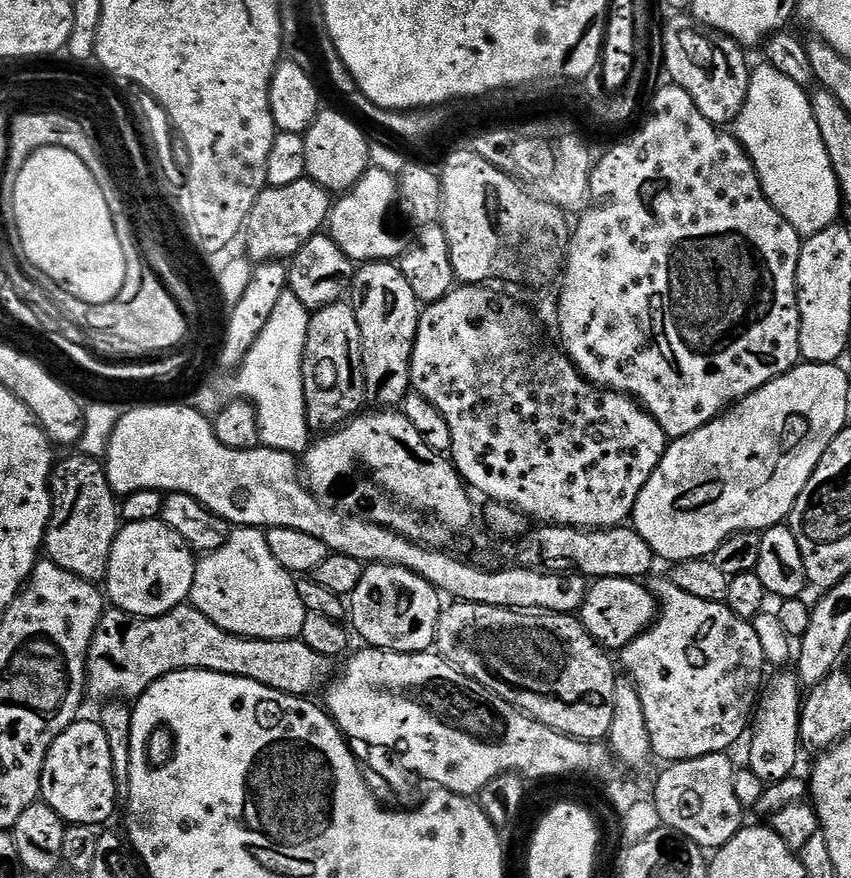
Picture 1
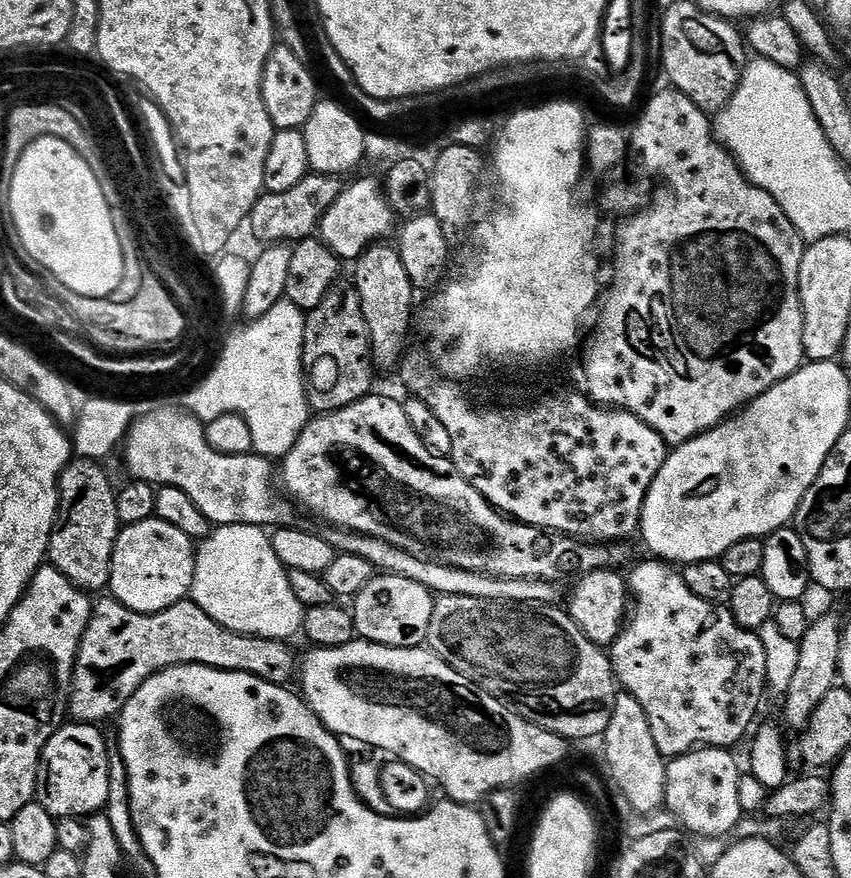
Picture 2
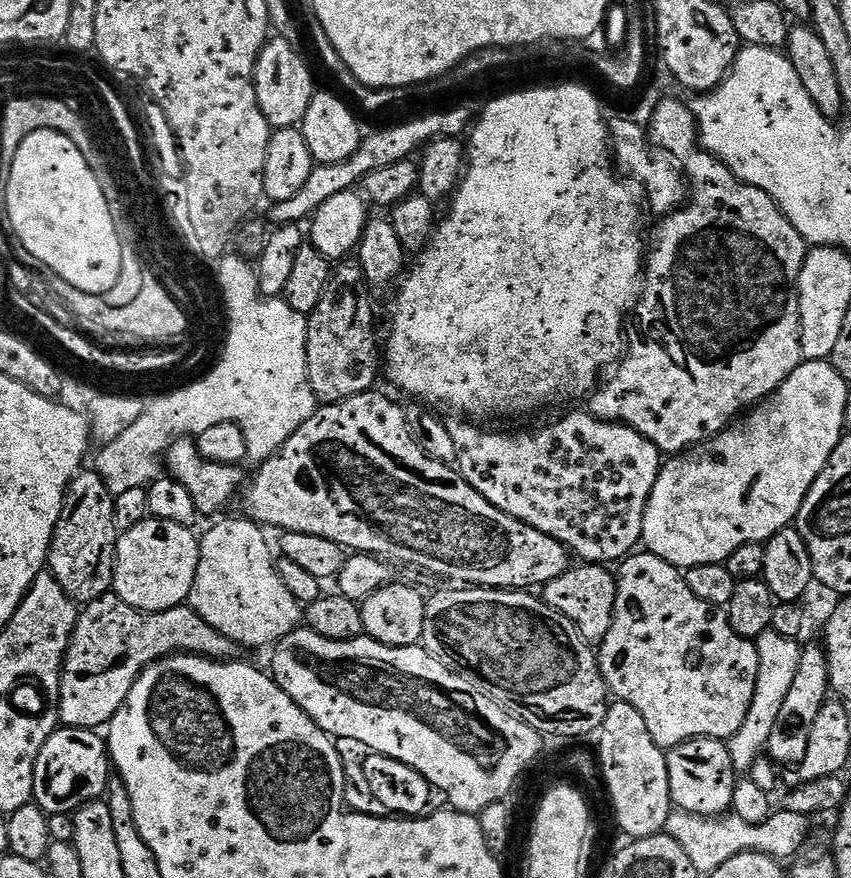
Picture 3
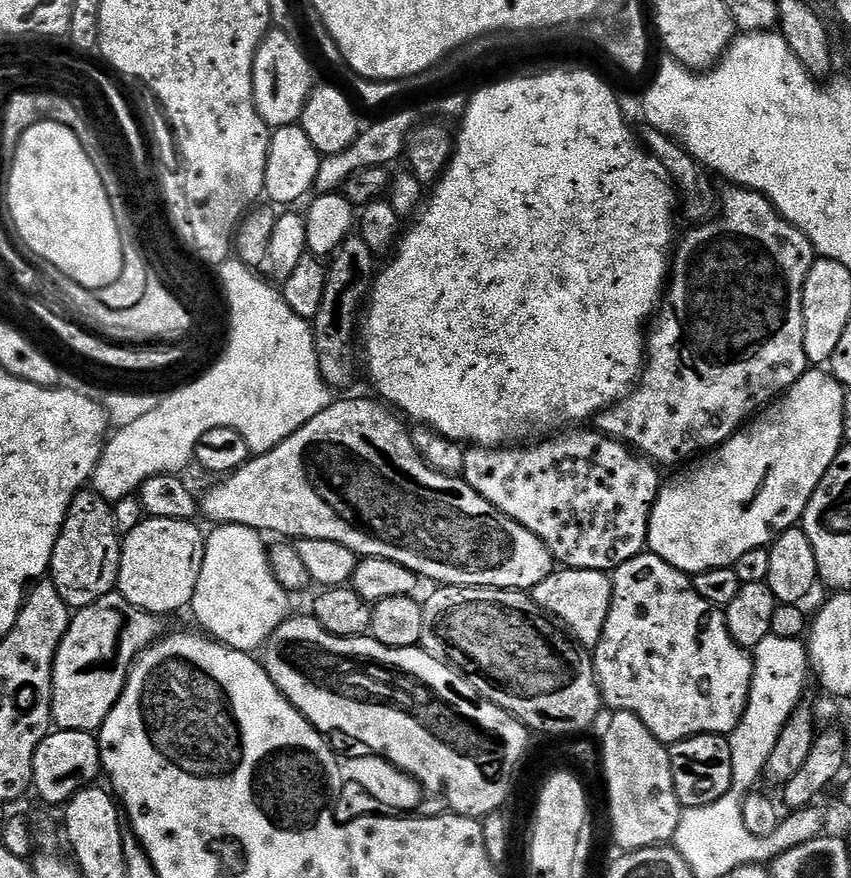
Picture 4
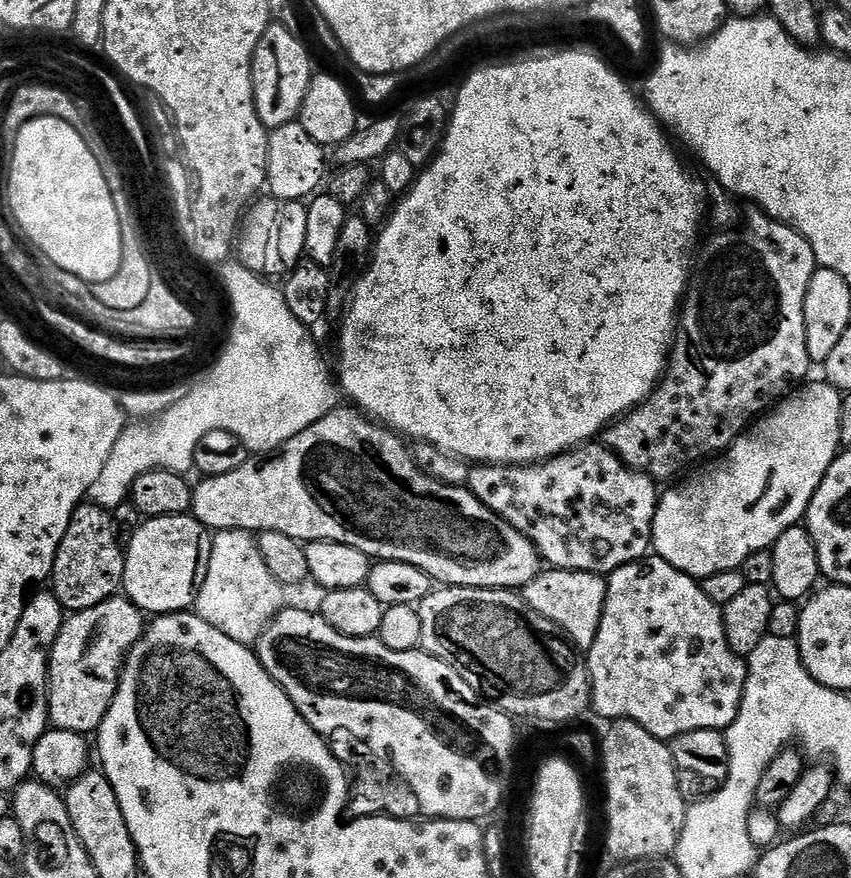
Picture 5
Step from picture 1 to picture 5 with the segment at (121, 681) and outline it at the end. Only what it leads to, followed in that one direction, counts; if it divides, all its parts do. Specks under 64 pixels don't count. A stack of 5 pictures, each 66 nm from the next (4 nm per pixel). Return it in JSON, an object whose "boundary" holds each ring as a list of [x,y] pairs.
{"boundary":[[[123,594],[98,602],[98,606],[73,612],[65,619],[48,653],[48,718],[53,729],[81,734],[99,729],[120,684],[124,657],[145,631],[145,617]]]}

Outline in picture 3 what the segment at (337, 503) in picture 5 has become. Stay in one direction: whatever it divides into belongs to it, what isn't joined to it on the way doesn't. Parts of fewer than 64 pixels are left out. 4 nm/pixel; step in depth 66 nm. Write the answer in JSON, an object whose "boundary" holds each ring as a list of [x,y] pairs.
{"boundary":[[[379,390],[363,392],[337,404],[317,407],[313,416],[306,418],[306,422],[302,422],[298,430],[294,430],[292,437],[270,459],[263,461],[257,468],[260,469],[257,470],[256,477],[253,480],[251,477],[250,483],[242,492],[242,500],[244,496],[243,515],[269,529],[272,527],[280,528],[279,530],[284,532],[318,534],[322,538],[330,538],[330,542],[341,544],[344,549],[351,550],[353,553],[367,552],[369,556],[384,557],[392,562],[401,560],[404,564],[417,564],[418,567],[425,568],[426,571],[433,572],[436,576],[449,576],[450,579],[456,580],[452,582],[460,586],[536,590],[550,583],[554,578],[558,578],[570,567],[570,553],[563,544],[542,534],[542,530],[534,530],[534,526],[524,524],[521,520],[515,520],[510,514],[498,510],[490,502],[486,502],[486,498],[482,498],[482,494],[478,494],[474,486],[467,484],[453,465],[443,464],[425,454],[422,446],[418,446],[418,442],[412,437],[412,431],[408,428],[407,411],[403,407],[400,409],[390,397],[383,396]]]}

